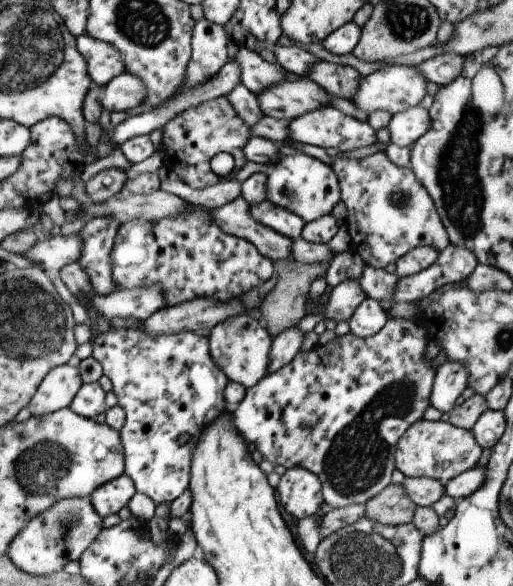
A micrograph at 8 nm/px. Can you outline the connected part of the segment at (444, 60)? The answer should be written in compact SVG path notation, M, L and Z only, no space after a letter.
M445 51L424 60L416 67L418 71L421 71L421 74L426 76L428 82L442 87L459 76L464 60L465 55L457 54L455 51Z

